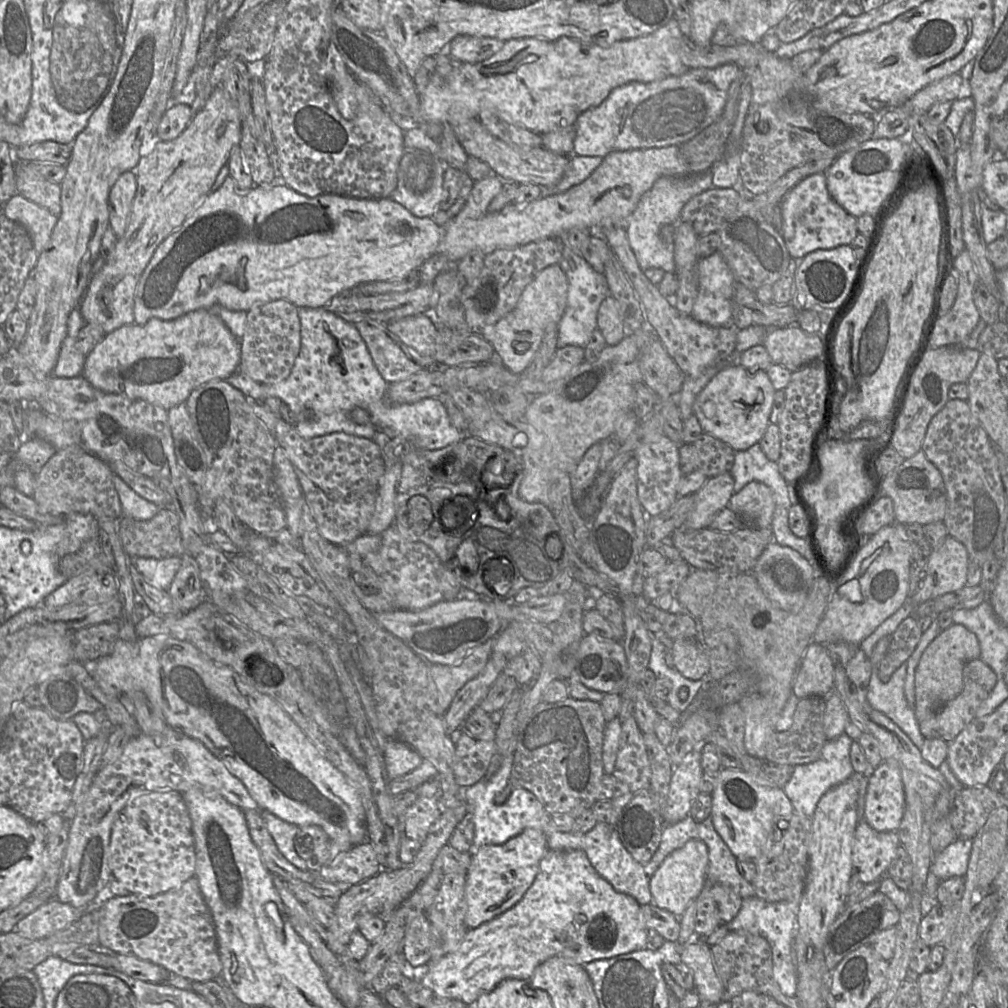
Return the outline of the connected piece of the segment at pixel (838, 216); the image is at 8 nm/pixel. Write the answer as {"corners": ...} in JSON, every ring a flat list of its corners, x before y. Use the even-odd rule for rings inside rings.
{"corners":[[816,173,796,184,780,201,781,234,790,255,802,259,818,249,851,245,859,234,857,218,848,213,831,196,825,173]]}

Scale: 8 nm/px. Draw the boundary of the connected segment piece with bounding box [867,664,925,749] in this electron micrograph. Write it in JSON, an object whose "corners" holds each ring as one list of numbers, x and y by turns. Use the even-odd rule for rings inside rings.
{"corners":[[901,665,887,682,878,677,878,669,872,668,867,700,870,705,892,720,919,749,925,737,920,731,914,708,908,705,904,694,907,665]]}

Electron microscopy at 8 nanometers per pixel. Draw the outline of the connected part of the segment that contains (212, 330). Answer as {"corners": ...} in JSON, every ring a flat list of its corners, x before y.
{"corners":[[201,308,172,320,151,318,143,325,123,325,105,334,86,355,81,376,96,389,123,394,132,400,147,401,168,411,185,403,190,393,200,385,213,379,226,380,239,370,240,360,240,340,234,337,218,316]]}

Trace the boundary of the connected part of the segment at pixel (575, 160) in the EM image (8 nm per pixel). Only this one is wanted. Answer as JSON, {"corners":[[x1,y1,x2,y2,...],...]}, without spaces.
{"corners":[[573,154,562,179,553,186,540,186,542,196,559,194,582,183,601,164,603,158,597,156,580,156]]}

